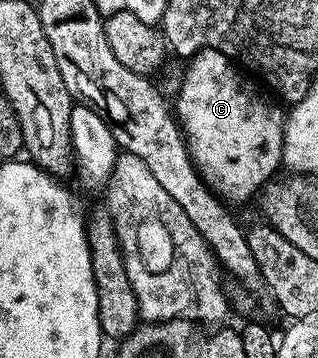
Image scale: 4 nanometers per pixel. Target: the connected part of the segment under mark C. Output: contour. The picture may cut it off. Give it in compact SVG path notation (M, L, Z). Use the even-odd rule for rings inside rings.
M198 50L186 66L189 67L181 74L181 87L175 92L175 118L183 131L189 155L201 177L226 203L245 202L282 169L286 115L283 110L281 114L282 107L276 101L265 102L264 96L243 75L237 74L233 59L223 52Z

